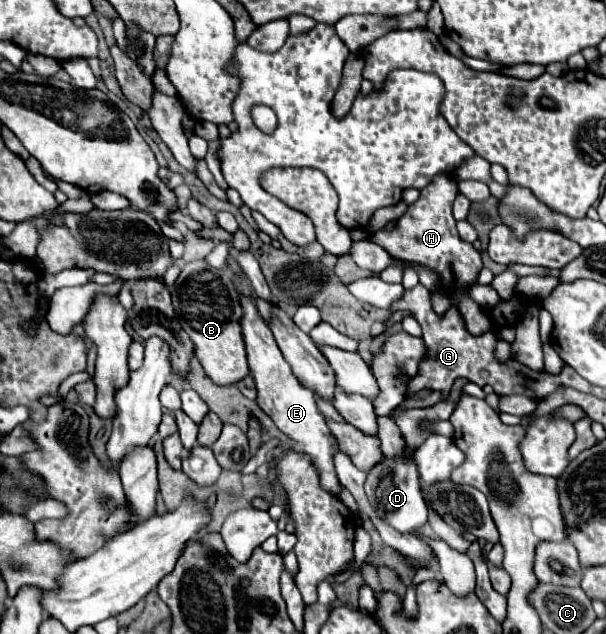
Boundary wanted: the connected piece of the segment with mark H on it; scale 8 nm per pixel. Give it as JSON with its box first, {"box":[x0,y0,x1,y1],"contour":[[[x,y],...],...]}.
{"box":[370,177,482,289],"contour":[[[436,177],[432,185],[420,191],[418,201],[408,205],[406,213],[398,219],[398,225],[394,229],[376,231],[374,235],[370,235],[370,241],[378,243],[398,259],[424,263],[426,267],[438,271],[444,285],[450,289],[468,289],[482,269],[482,259],[474,245],[462,241],[456,231],[456,221],[452,217],[452,205],[456,195],[458,185],[454,177]]]}

